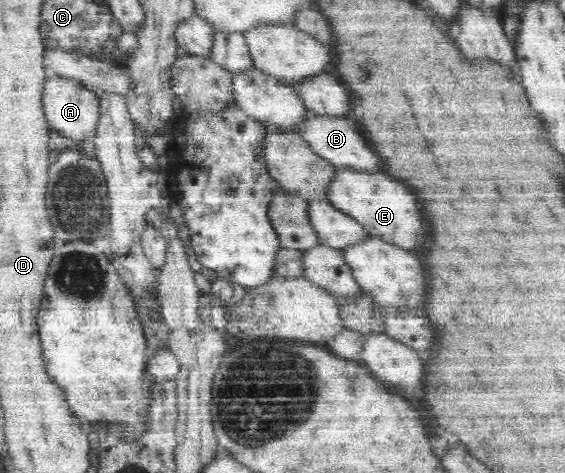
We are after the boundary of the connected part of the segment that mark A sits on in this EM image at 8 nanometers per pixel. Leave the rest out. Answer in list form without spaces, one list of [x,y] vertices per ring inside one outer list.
[[[49,75],[42,100],[47,120],[53,131],[56,130],[77,142],[96,138],[97,126],[103,117],[106,102],[103,94],[85,88],[75,79]]]

